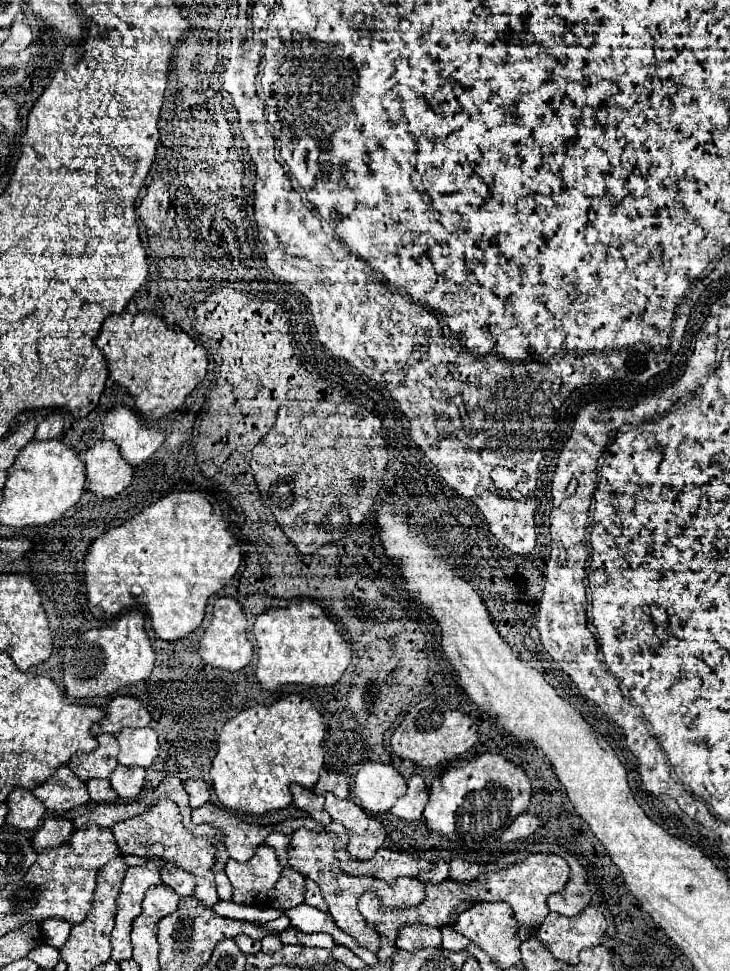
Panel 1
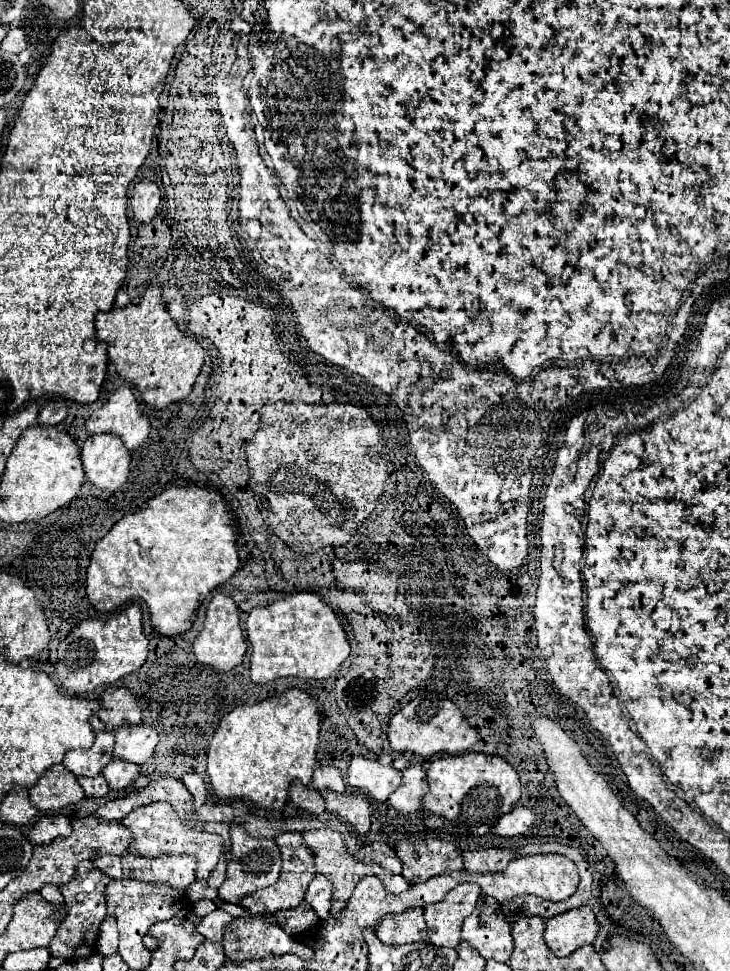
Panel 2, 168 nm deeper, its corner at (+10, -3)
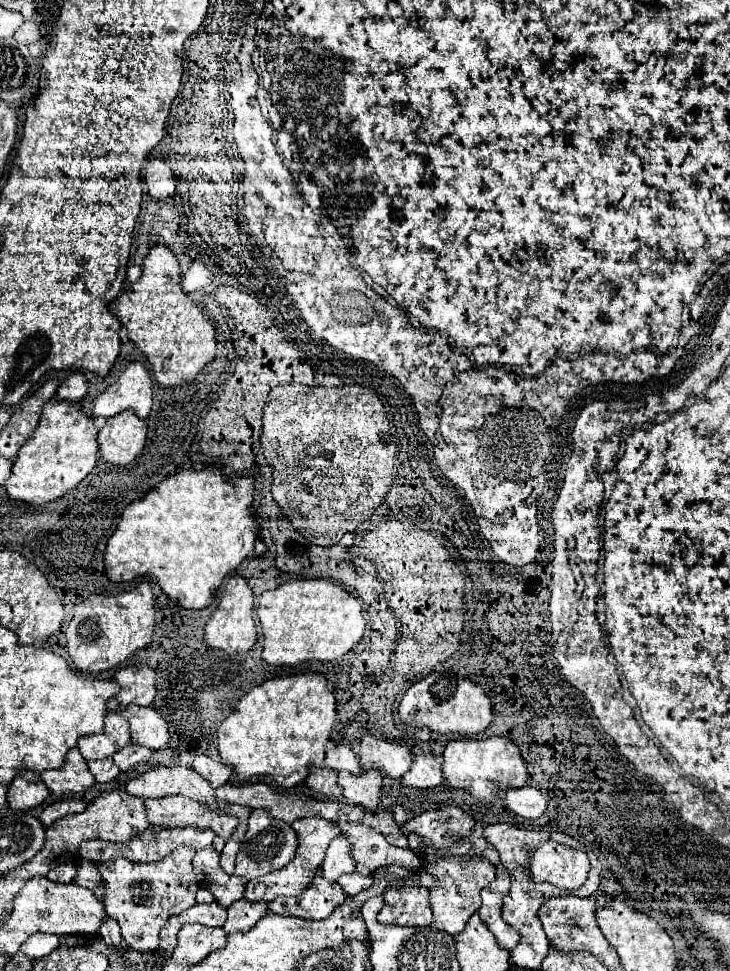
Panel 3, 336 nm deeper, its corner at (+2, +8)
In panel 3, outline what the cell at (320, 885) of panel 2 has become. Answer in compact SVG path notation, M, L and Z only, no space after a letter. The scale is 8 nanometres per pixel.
M344 836L334 838L328 846L326 858L322 862L324 878L330 882L336 882L338 876L350 874L354 870L356 870L356 860L352 856L352 844Z

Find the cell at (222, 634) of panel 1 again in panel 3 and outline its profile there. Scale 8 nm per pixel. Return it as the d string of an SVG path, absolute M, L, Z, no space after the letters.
M230 576L224 584L220 604L206 624L206 630L204 630L206 642L212 648L218 648L226 654L248 652L256 644L256 636L258 636L256 626L254 626L254 618L252 618L252 606L254 606L254 594L252 594L248 582L242 576Z

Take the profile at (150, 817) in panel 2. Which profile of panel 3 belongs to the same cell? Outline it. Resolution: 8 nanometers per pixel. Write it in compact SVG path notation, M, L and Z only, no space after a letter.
M164 796L146 800L148 820L152 824L162 826L196 826L196 828L212 828L218 836L230 838L238 826L238 818L230 814L216 814L198 802L184 796Z

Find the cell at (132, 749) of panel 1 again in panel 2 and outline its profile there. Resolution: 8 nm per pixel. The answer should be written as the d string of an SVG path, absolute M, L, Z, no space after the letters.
M150 725L118 727L114 735L116 735L114 759L136 763L136 765L148 761L154 753L154 747L158 745L158 733Z

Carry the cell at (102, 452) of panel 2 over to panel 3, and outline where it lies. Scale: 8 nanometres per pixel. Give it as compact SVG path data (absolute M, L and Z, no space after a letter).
M132 410L106 420L98 434L100 456L116 466L130 464L146 444L148 426Z

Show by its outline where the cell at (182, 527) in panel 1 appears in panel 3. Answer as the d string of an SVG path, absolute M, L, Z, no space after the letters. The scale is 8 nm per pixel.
M208 468L208 470L182 470L166 480L162 480L154 490L150 490L142 500L136 500L132 502L126 512L122 514L122 520L116 528L116 532L110 536L110 544L106 546L106 574L112 582L128 582L128 580L134 580L136 576L150 576L150 578L156 578L156 582L160 584L160 588L166 592L168 598L172 598L174 602L178 602L182 608L190 608L190 610L202 610L206 606L212 604L214 596L212 596L212 588L218 588L224 580L224 576L232 570L238 568L238 564L252 556L252 550L254 550L254 542L258 538L258 522L256 522L256 516L252 512L252 498L254 498L254 484L256 480L254 478L236 478L236 476L224 476L220 470L214 470L214 468Z

